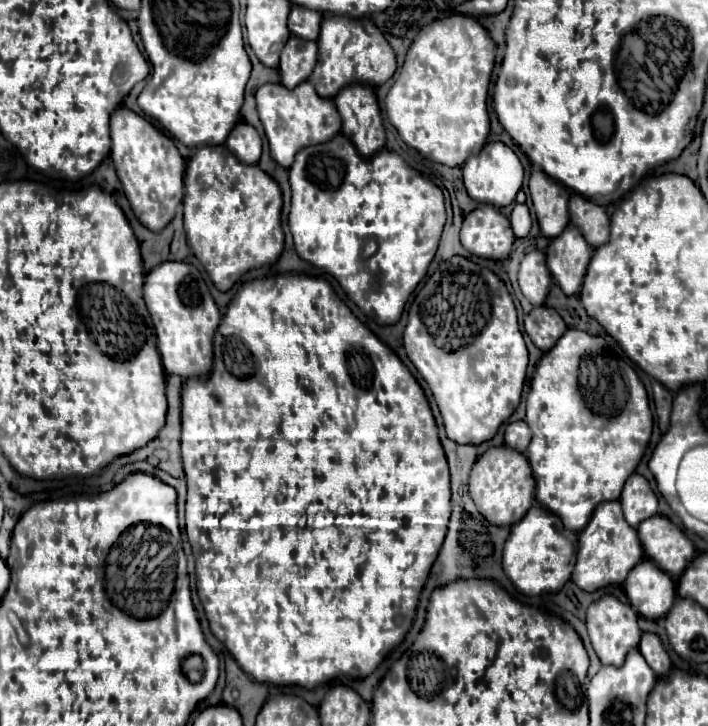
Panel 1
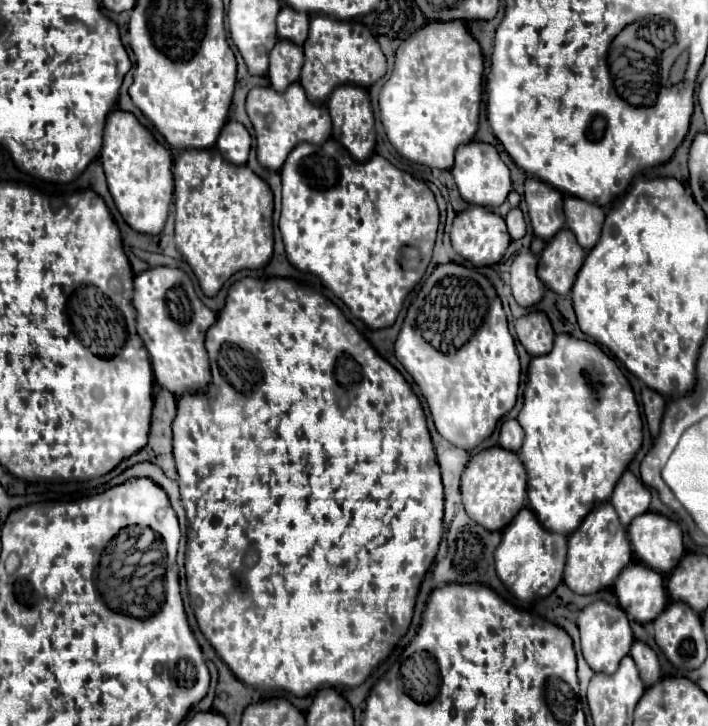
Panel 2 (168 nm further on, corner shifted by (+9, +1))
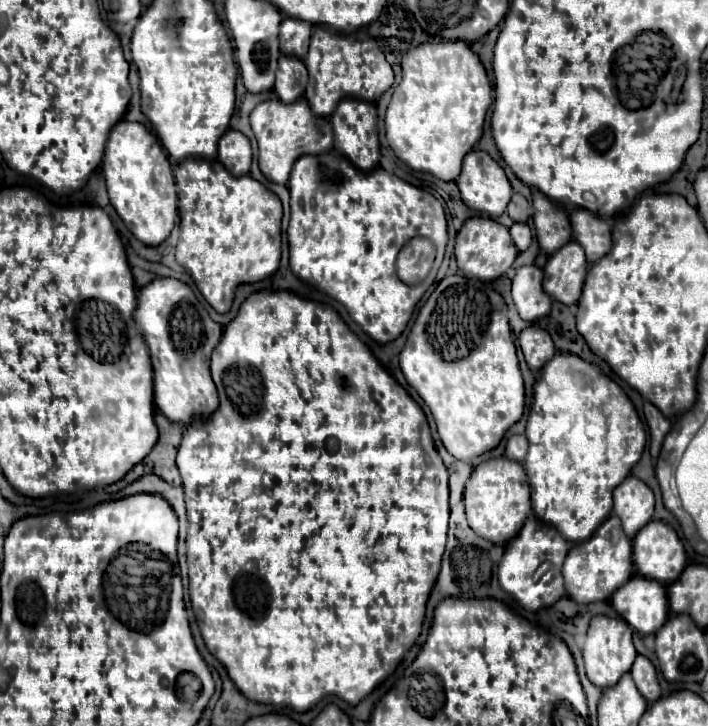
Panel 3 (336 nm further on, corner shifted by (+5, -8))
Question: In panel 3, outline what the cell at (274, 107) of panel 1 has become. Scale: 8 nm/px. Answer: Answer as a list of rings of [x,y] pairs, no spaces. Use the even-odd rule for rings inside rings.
[[[279,99],[259,103],[251,113],[251,129],[259,143],[259,169],[261,173],[279,185],[285,185],[297,157],[305,153],[323,153],[333,147],[333,129],[329,119],[313,115],[305,99],[285,105]]]

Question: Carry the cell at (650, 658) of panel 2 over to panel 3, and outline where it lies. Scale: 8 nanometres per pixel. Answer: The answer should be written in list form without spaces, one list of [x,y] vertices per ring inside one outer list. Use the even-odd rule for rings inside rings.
[[[637,655],[635,663],[631,667],[631,677],[633,677],[639,693],[647,699],[647,703],[653,703],[653,701],[657,701],[661,697],[661,689],[659,689],[655,667],[653,667],[653,663],[647,657]]]

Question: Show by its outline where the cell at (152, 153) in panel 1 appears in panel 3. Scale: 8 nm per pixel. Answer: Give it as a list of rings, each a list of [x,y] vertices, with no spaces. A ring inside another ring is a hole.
[[[119,121],[107,139],[103,157],[103,175],[109,189],[109,199],[127,229],[145,245],[163,243],[177,217],[177,193],[173,171],[159,139],[141,123]]]

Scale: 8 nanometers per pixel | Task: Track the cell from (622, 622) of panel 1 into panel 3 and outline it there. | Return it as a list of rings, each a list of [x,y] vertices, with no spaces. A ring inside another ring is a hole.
[[[597,615],[591,619],[585,647],[583,647],[583,659],[585,659],[587,677],[595,687],[599,687],[599,689],[613,687],[621,679],[621,675],[625,675],[631,669],[631,665],[637,657],[631,637],[633,637],[633,631],[623,619],[611,619],[605,615]]]

